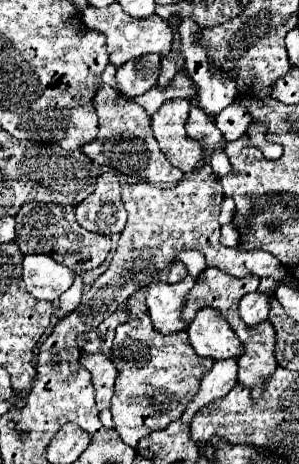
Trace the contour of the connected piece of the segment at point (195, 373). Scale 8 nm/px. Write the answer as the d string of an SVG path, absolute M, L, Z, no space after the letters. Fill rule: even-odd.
M148 314L116 328L112 362L118 368L118 378L110 412L114 430L130 448L136 448L146 434L164 430L170 422L178 420L198 392L202 376L210 372L210 366L214 364L210 358L202 358L194 352L186 332L158 334Z

